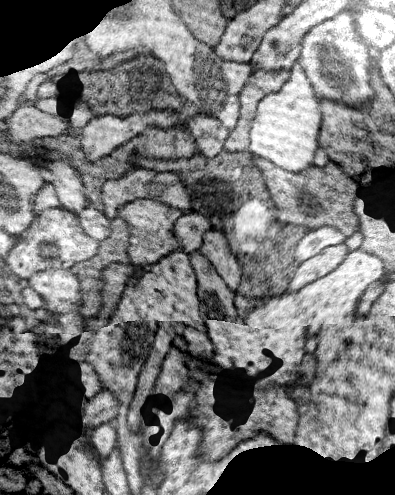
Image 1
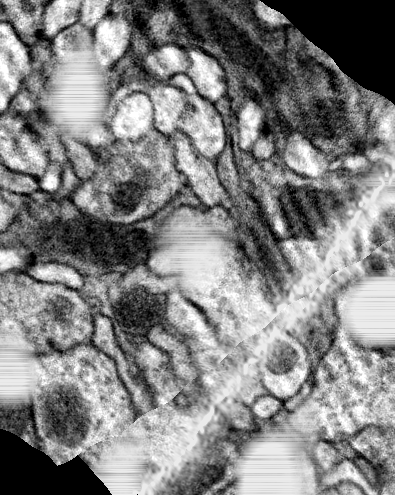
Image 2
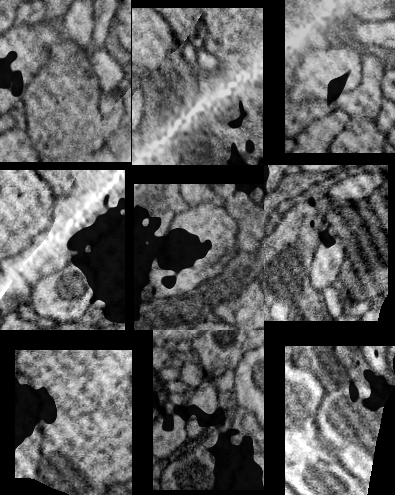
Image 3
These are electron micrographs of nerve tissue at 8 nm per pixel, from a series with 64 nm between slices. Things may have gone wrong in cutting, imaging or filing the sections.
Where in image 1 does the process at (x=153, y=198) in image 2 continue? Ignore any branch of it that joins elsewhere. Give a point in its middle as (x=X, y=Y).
(x=320, y=199)

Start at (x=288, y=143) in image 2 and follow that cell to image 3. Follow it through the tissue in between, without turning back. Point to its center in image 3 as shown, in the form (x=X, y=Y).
(x=324, y=272)

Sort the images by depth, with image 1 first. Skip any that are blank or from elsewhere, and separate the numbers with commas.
1, 3, 2

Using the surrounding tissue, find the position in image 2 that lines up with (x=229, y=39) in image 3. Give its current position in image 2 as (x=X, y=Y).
(x=36, y=153)

